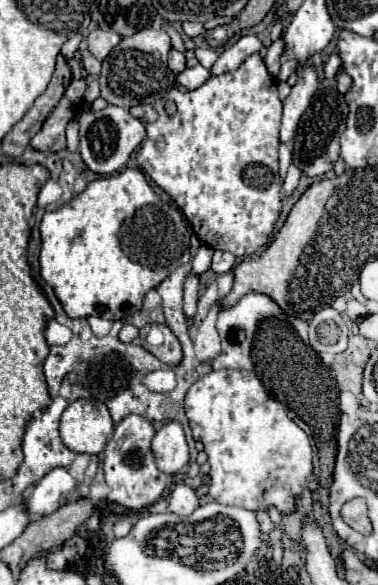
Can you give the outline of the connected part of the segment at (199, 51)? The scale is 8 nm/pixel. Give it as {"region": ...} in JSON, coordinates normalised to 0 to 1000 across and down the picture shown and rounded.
{"region":[[[519,82],[519,99],[540,116],[561,116],[577,99],[577,89],[566,82]]]}

